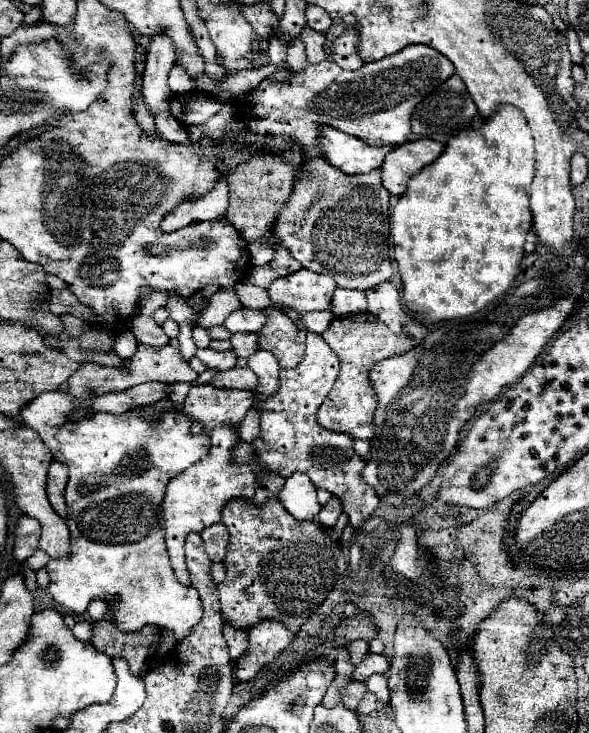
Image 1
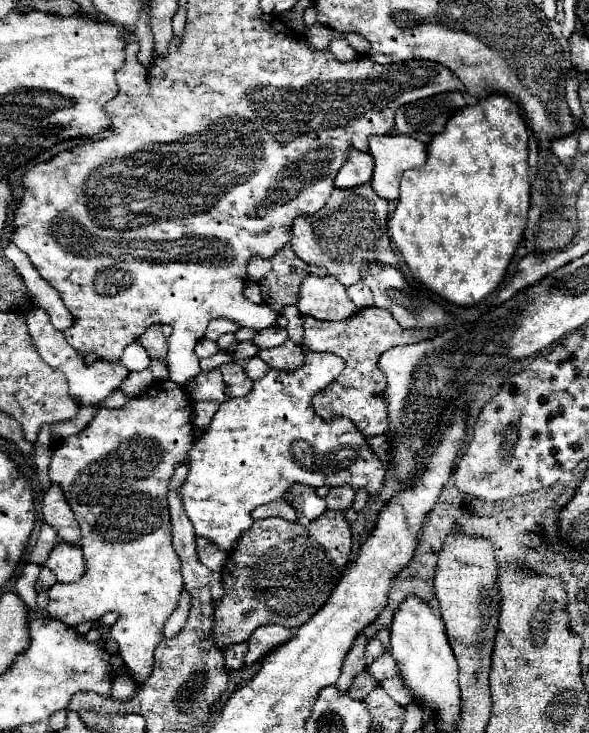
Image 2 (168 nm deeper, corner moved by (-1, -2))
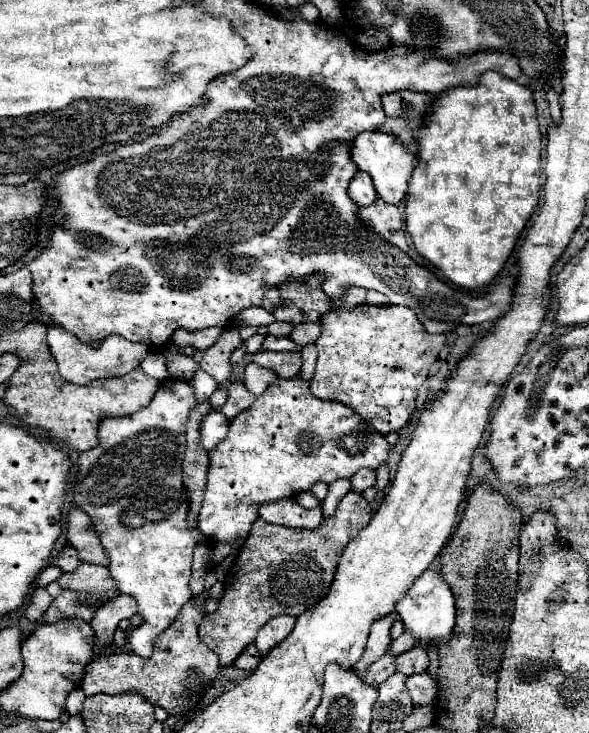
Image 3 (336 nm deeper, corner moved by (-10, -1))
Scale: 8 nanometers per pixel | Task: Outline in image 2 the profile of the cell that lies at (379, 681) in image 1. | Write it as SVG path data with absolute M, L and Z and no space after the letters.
M393 676L393 678L387 678L387 680L381 680L379 686L383 686L385 692L387 692L395 702L399 702L401 706L411 704L411 692L407 692L407 688L403 686L403 682L399 682L399 676Z

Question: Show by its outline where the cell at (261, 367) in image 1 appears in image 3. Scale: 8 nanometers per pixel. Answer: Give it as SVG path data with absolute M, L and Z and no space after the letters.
M248 363L244 369L244 385L250 393L254 395L262 395L266 391L266 387L276 379L276 375L270 373L270 369L260 369L260 365L252 365Z

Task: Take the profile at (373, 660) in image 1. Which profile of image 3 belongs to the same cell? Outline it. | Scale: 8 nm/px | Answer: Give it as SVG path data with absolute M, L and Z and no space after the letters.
M416 645L408 653L400 653L396 657L396 669L404 675L414 675L414 673L424 673L430 665L428 653L422 645Z

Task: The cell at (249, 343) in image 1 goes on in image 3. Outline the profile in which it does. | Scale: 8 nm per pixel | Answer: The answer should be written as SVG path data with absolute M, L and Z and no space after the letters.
M304 323L304 325L296 325L292 331L292 339L298 345L308 345L314 343L320 337L320 323Z

